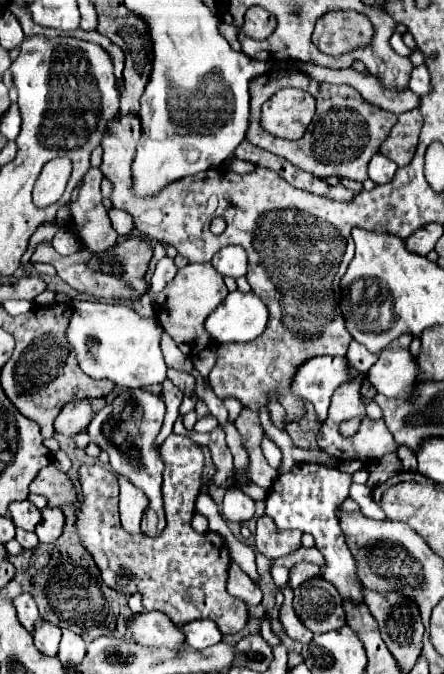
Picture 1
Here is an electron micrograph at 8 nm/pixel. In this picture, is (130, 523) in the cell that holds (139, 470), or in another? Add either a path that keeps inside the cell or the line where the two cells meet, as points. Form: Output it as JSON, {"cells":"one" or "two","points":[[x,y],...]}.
{"cells":"two","points":[[118,476],[126,477],[140,492],[143,492],[148,497],[148,505],[143,511],[140,524],[142,534]]}

